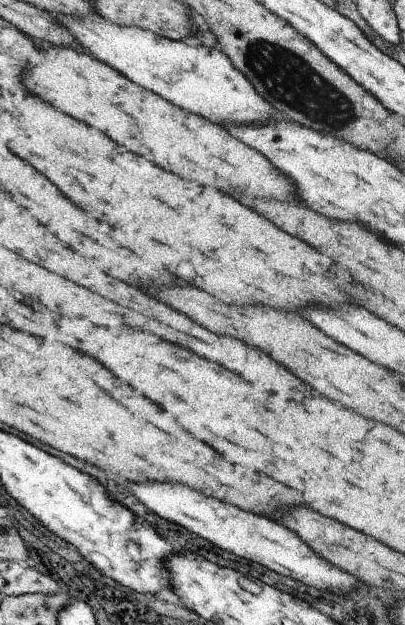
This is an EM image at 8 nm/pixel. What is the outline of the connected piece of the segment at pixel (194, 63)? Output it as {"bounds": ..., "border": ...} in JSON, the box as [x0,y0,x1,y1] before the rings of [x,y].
{"bounds":[52,16,273,127],"border":[[[52,16],[83,46],[85,53],[185,112],[201,116],[222,127],[227,124],[265,124],[273,118],[271,104],[262,100],[243,74],[217,47],[174,41],[139,27],[113,24],[102,17],[86,19]]]}

